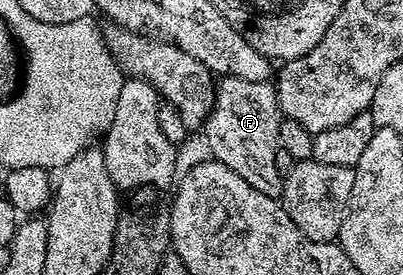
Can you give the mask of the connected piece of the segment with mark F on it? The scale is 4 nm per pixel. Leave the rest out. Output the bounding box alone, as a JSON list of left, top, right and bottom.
[205,77,284,199]

